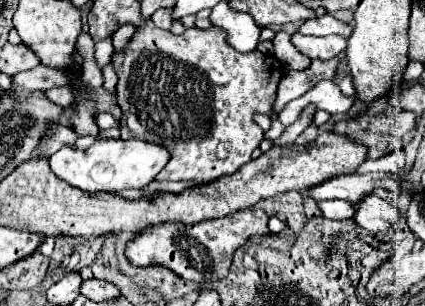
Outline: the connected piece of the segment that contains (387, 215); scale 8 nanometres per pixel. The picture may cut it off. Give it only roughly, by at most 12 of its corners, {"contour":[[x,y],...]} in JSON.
{"contour":[[378,195],[356,203],[354,221],[370,233],[398,221],[396,205]]}

